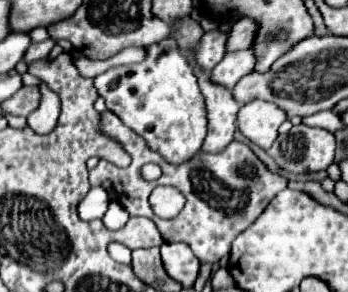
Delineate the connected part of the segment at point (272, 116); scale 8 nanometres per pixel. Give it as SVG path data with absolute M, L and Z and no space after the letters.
M255 100L251 104L241 106L237 114L237 128L241 134L261 146L263 150L271 148L273 140L277 138L277 128L285 122L283 110L279 110L271 102Z

